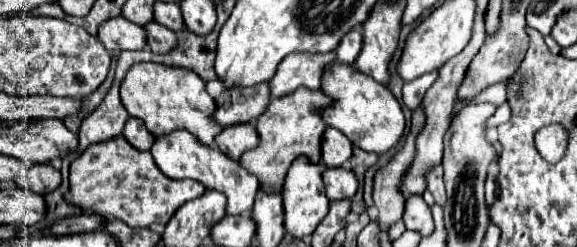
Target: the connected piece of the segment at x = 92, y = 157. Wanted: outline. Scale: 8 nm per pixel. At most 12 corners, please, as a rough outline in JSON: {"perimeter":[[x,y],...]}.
{"perimeter":[[123,136],[71,162],[65,200],[131,228],[167,224],[205,186]]}

